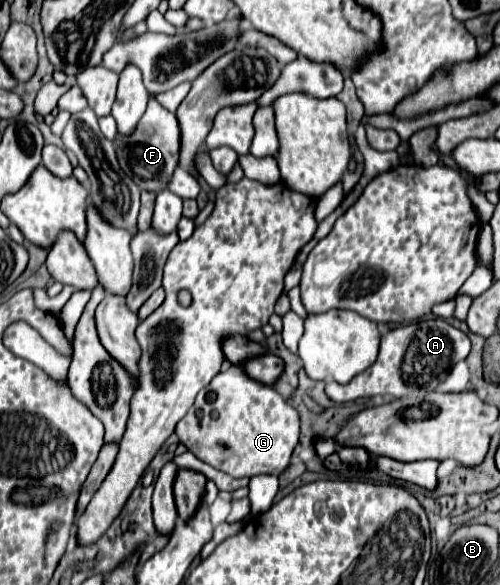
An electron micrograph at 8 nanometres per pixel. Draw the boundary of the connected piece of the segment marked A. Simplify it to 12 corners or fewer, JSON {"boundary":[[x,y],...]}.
{"boundary":[[442,318],[382,336],[378,360],[346,386],[342,404],[404,398],[444,382],[470,338]]}

